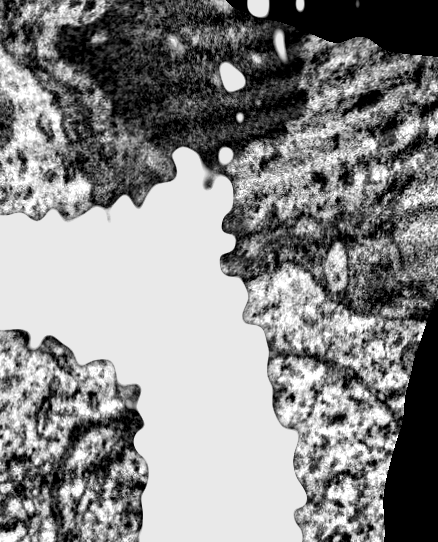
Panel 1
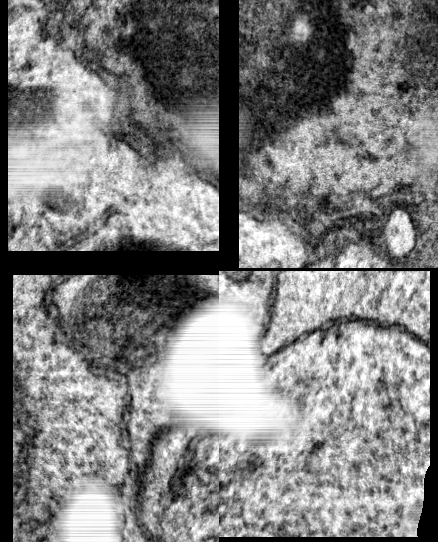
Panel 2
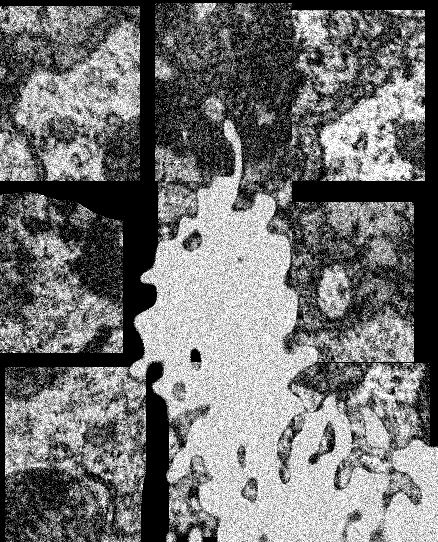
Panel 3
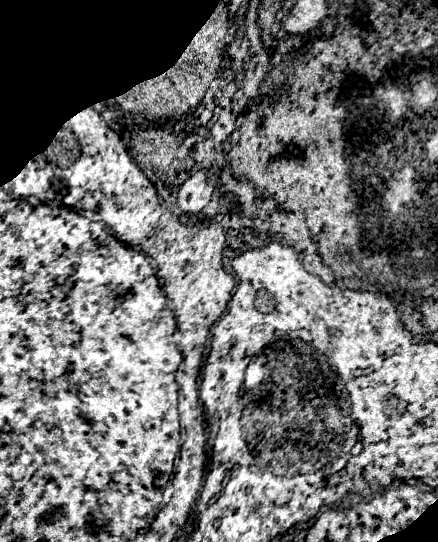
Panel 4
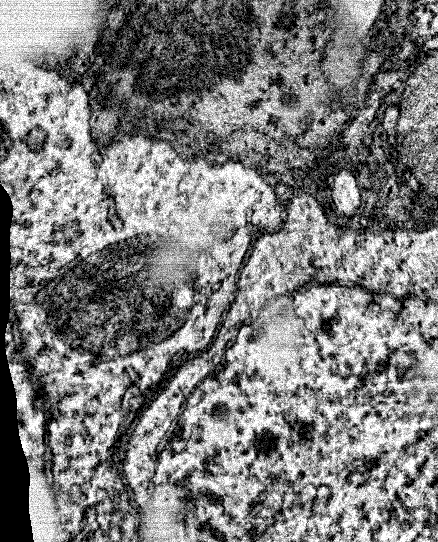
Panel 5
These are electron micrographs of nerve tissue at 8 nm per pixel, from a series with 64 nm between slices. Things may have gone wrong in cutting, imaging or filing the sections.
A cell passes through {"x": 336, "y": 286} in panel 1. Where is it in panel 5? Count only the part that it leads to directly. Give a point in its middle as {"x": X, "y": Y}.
{"x": 345, "y": 196}

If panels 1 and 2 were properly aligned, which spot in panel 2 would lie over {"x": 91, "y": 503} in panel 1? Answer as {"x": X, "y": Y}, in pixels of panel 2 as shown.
{"x": 181, "y": 509}

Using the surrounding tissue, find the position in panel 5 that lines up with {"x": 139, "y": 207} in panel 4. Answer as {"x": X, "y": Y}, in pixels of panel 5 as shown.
{"x": 389, "y": 259}

